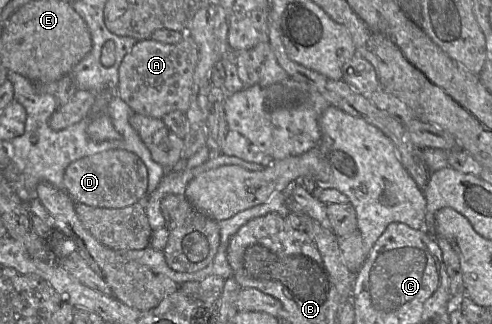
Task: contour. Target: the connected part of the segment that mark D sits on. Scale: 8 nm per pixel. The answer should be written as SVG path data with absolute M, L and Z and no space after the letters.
M109 149L70 163L64 173L64 189L76 203L100 208L124 208L147 198L148 170L134 153Z

